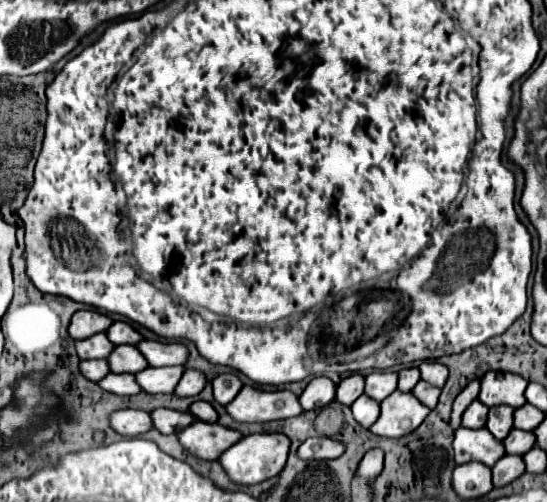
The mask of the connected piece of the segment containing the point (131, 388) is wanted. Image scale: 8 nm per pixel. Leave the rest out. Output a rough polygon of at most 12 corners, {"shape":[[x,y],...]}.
{"shape":[[108,373],[98,385],[114,395],[138,395],[132,373]]}

